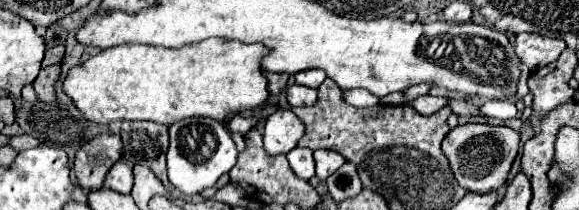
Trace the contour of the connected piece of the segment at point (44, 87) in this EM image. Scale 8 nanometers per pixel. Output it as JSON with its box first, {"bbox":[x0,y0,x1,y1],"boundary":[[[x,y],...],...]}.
{"bbox":[34,63,60,103],"boundary":[[[60,63],[42,69],[40,75],[36,77],[34,89],[36,89],[36,93],[38,93],[38,97],[40,97],[42,101],[52,103],[52,101],[56,99],[56,97],[54,97],[54,83],[58,81],[58,75],[60,75]]]}

